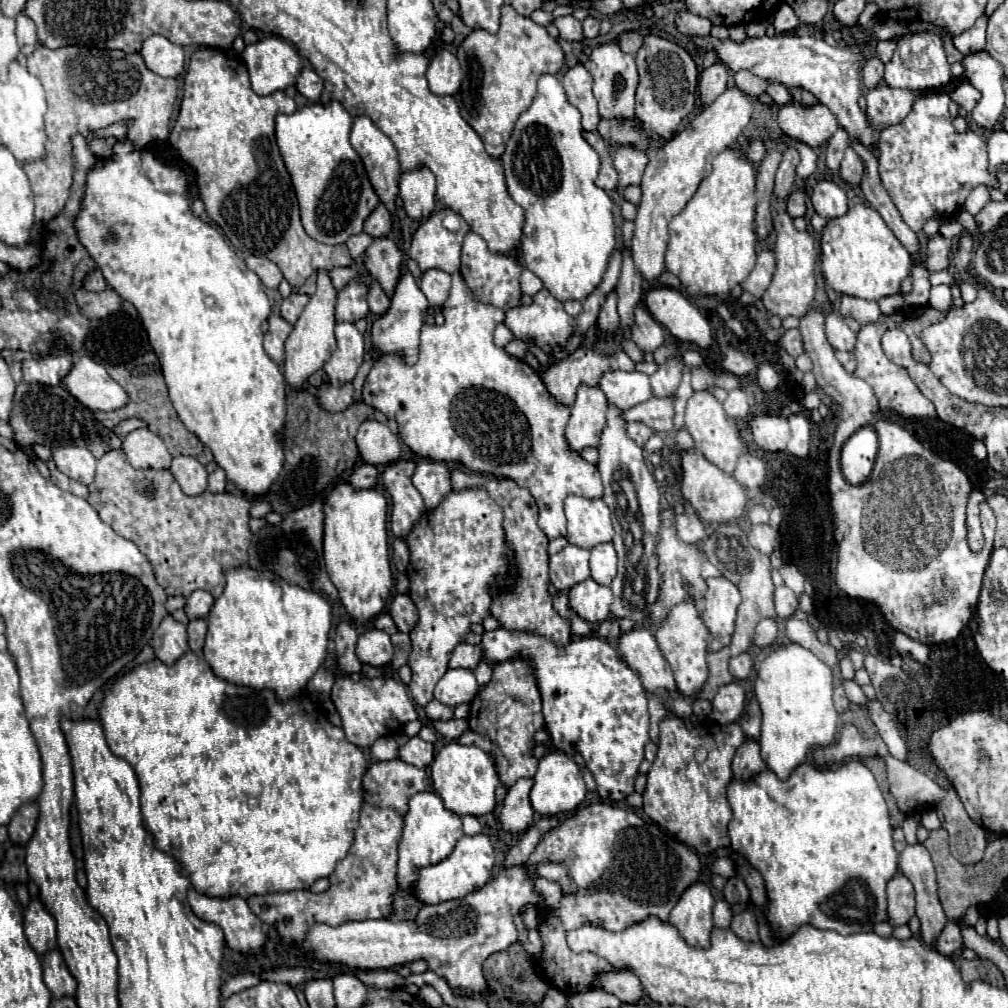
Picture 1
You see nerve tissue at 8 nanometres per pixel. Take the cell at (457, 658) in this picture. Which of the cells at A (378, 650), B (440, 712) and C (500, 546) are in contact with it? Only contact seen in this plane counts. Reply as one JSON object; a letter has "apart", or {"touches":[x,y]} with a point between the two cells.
{"A":"apart","B":"apart","C":{"touches":[451,653]}}

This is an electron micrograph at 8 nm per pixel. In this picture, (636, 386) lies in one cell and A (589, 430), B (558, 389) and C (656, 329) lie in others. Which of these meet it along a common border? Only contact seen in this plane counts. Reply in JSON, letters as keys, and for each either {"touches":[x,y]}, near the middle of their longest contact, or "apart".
{"A":{"touches":[604,394]},"B":{"touches":[615,369]},"C":"apart"}

